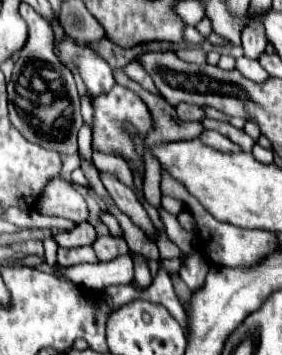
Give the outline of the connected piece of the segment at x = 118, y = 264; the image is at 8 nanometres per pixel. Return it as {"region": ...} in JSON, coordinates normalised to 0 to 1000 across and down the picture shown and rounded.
{"region":[[[426,718],[404,735],[348,738],[333,746],[262,746],[213,758],[213,769],[312,814],[369,814],[390,803],[454,803],[475,786],[475,741],[461,718]]]}

